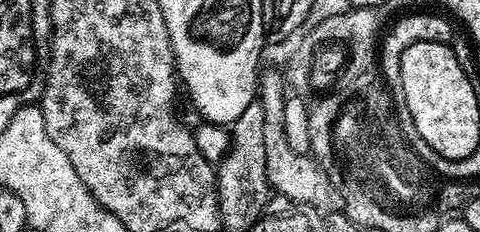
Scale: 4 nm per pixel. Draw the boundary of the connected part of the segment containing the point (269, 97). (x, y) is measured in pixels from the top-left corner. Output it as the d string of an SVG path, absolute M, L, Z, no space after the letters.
M264 68L257 86L257 100L265 111L265 175L268 186L278 196L320 209L323 213L338 213L345 202L339 190L326 177L321 165L307 153L298 153L289 147L289 139L285 135L285 103L289 93L283 90L283 81L285 85L284 74L282 77L277 70Z

